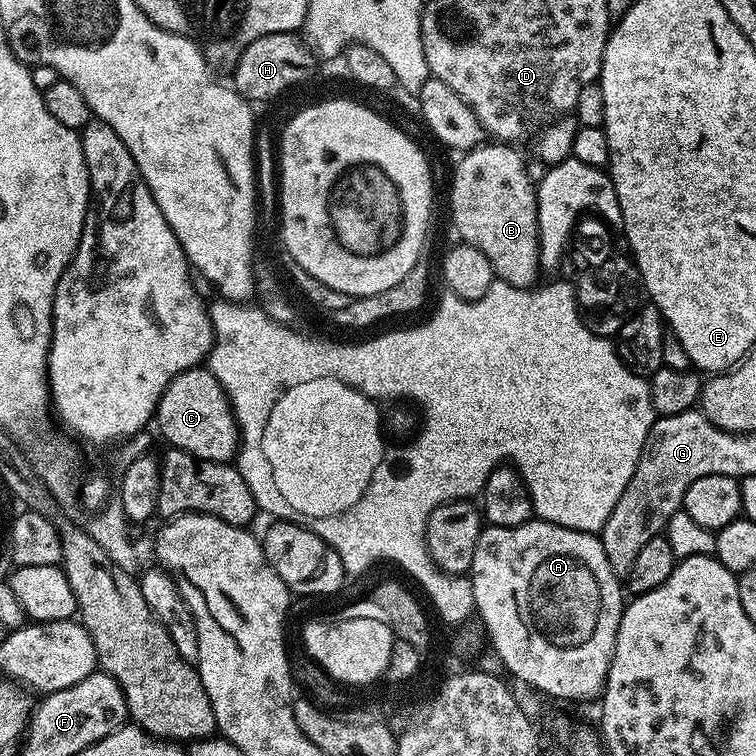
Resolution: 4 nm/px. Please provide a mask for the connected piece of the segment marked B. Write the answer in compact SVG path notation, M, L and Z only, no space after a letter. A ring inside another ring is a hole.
M482 142L477 148L465 151L452 176L452 224L459 239L474 246L490 258L497 277L519 288L532 288L542 276L539 262L539 226L536 209L537 185L528 177L528 168L513 145L503 142Z

